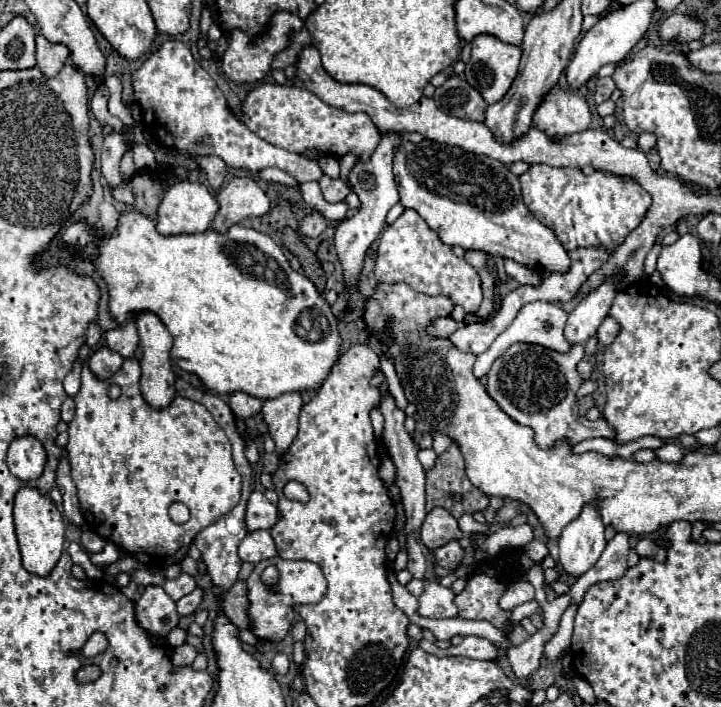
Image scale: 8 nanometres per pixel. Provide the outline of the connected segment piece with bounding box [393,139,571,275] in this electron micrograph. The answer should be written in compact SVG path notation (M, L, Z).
M425 139L421 145L405 141L395 149L393 173L395 173L399 197L401 197L399 203L405 209L417 211L445 245L451 245L451 247L461 245L463 249L477 249L495 257L513 259L519 265L543 271L545 275L569 271L571 259L565 247L561 245L561 241L557 239L551 227L543 225L539 219L535 219L529 213L529 209L525 207L521 199L519 179L517 175L509 171L507 165L485 155L471 155L459 147L447 147L447 145Z

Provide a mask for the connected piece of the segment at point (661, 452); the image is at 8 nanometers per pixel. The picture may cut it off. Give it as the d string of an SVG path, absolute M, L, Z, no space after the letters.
M665 441L659 449L655 449L655 455L657 455L657 459L661 459L661 461L673 461L673 463L677 463L679 459L683 459L681 447L675 445L675 443L671 443L671 441Z

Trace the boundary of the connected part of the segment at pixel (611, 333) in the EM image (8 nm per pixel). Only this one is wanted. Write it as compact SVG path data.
M605 317L603 323L601 323L599 329L597 329L597 337L599 337L599 341L601 341L603 345L611 345L611 343L615 341L615 337L619 335L619 329L621 329L621 325L617 323L617 319Z

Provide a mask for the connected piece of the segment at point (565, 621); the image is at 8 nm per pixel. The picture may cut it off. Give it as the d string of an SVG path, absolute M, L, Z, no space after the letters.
M569 605L569 607L565 609L557 633L545 643L545 657L547 657L549 661L561 659L561 657L569 651L571 635L573 635L573 619L575 619L575 611L577 611L577 605Z

